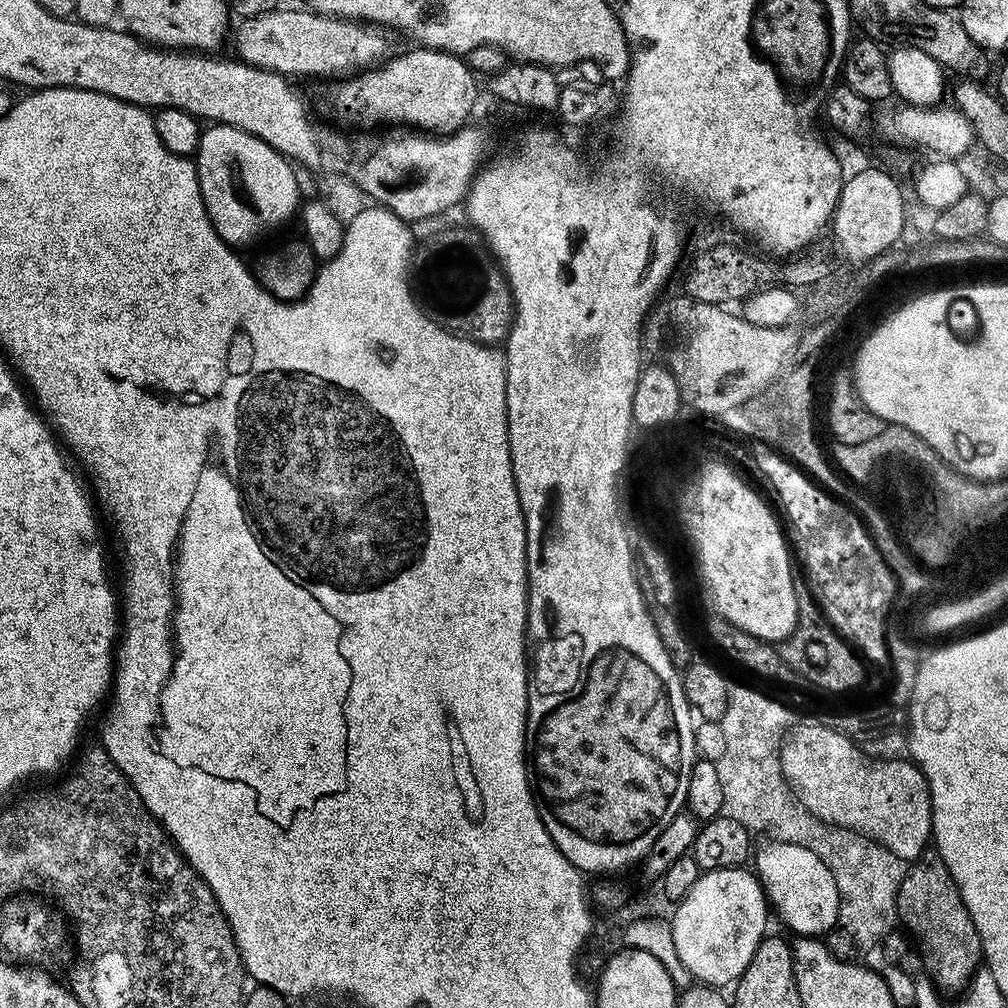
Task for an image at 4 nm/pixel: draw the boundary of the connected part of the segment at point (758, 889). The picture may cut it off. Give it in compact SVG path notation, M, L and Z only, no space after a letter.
M743 867L705 871L690 894L675 905L672 948L681 966L701 985L735 985L769 931L770 905L764 888L751 871L744 871Z

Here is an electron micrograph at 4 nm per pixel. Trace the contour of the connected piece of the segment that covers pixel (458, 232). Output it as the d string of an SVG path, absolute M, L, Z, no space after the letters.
M463 227L444 228L415 245L410 261L414 269L414 295L435 324L478 344L496 346L512 327L512 292L480 233Z

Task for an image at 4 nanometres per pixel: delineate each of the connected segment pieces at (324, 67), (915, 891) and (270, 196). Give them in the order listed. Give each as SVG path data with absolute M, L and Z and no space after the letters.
M277 6L266 14L243 17L230 36L230 44L232 40L236 47L235 55L245 64L267 68L270 72L278 72L289 78L344 78L381 63L389 55L389 33L383 27L371 22L342 20L339 16L323 16L321 12L303 11Z
M946 870L940 872L905 871L896 903L896 915L912 931L920 947L923 971L941 993L960 994L982 964L980 935L970 918L970 910L962 902L962 894L954 878Z
M212 124L205 127L200 134L200 148L196 152L194 163L208 217L225 244L248 244L251 240L266 235L271 228L286 223L291 216L293 219L297 215L302 195L300 196L300 184L292 173L293 165L287 156L274 151L269 144L262 142L254 134L241 128L232 128L229 124Z

